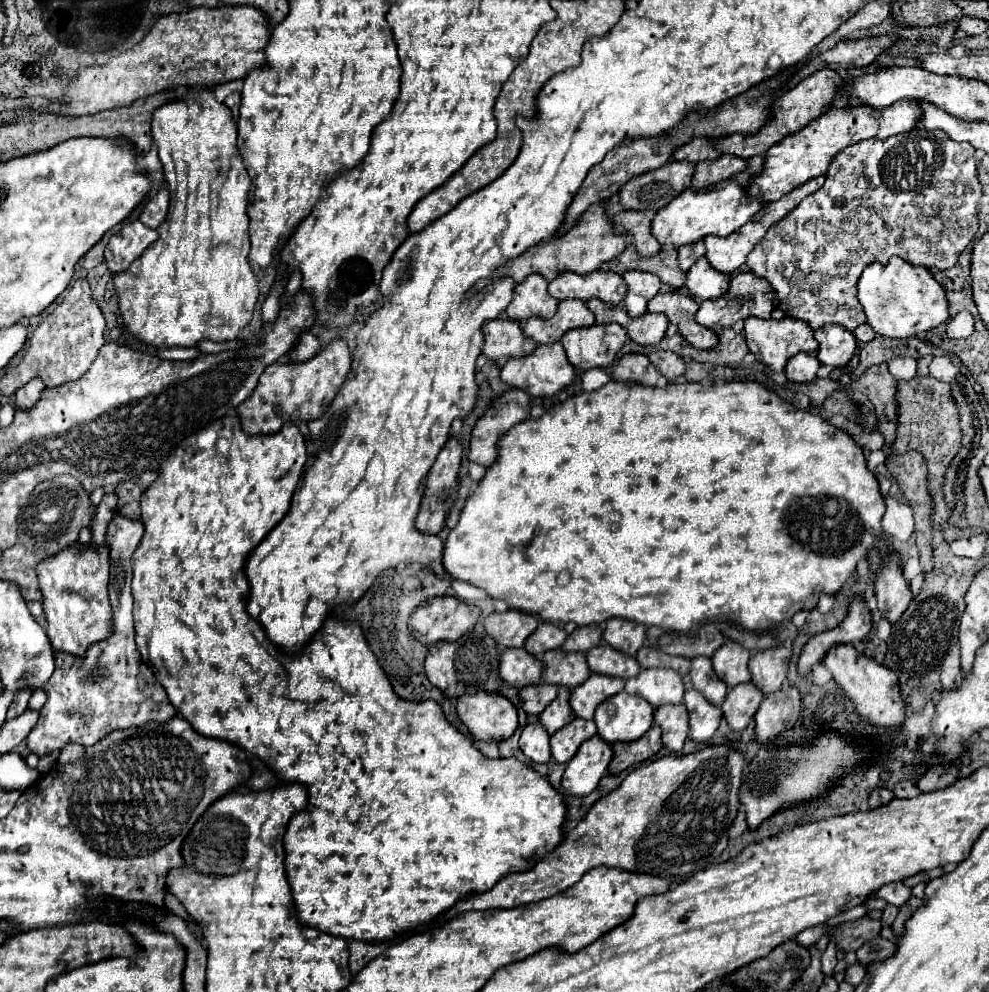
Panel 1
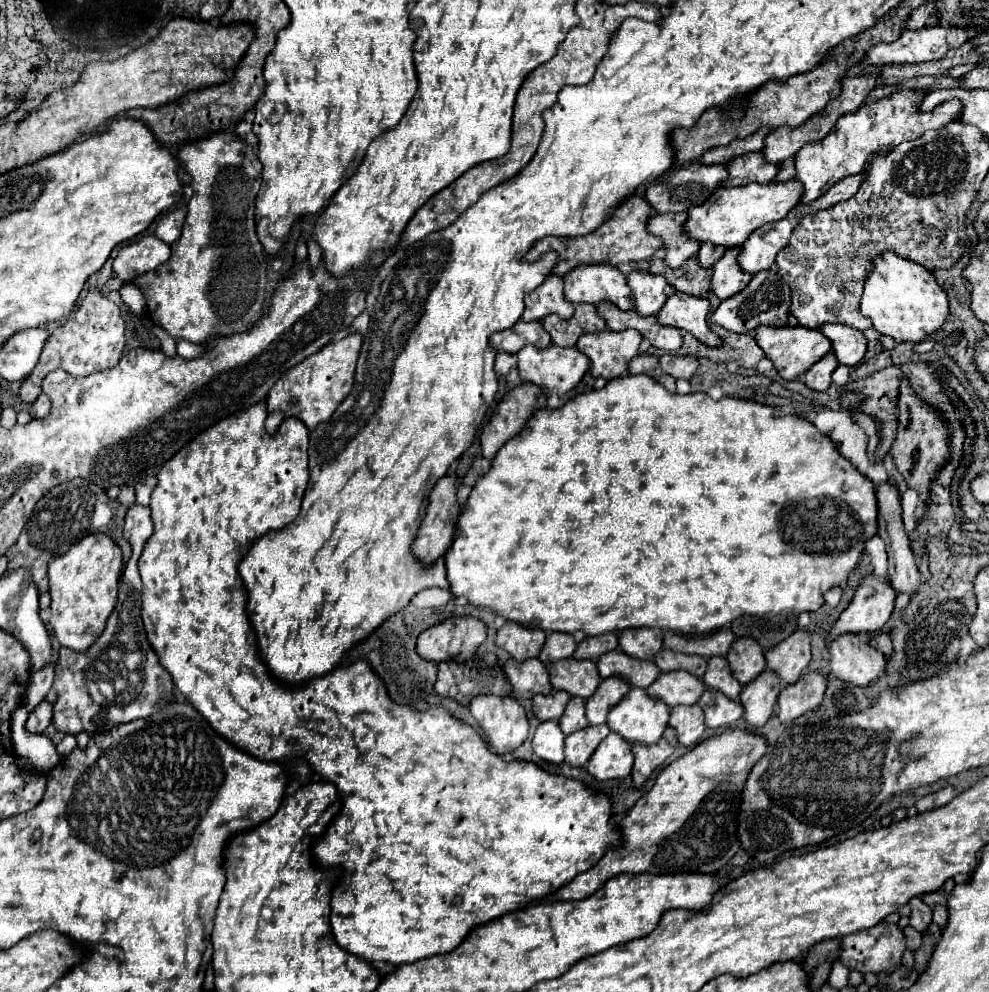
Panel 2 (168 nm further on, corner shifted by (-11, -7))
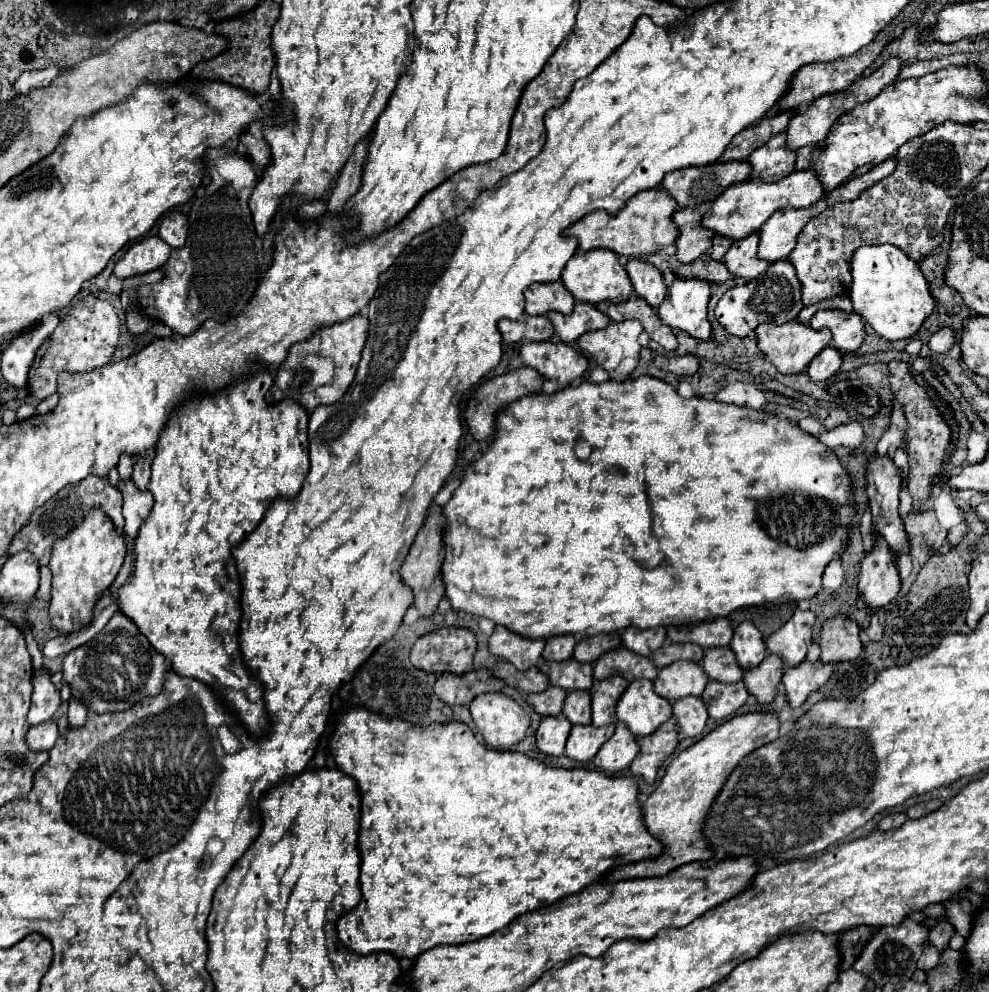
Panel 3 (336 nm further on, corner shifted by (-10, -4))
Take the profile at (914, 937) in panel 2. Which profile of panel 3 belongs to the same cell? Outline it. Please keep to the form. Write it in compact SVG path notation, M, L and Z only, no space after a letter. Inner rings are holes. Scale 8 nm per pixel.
M925 943L925 945L923 945L923 955L919 957L917 967L923 969L923 971L927 971L927 969L935 967L937 961L939 961L939 951L935 951L935 947L933 947L931 943Z

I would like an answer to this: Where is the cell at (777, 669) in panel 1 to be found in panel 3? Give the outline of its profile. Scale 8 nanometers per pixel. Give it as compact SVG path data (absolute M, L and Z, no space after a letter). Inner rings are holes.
M797 609L795 615L765 641L769 653L779 655L787 667L797 667L801 661L805 661L807 649L811 645L813 623L813 611Z

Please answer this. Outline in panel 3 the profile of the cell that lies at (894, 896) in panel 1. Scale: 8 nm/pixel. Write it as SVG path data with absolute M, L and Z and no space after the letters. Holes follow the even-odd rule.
M941 919L937 925L931 927L931 937L929 939L931 939L931 945L941 951L943 947L947 947L951 935L953 935L953 927L945 919Z

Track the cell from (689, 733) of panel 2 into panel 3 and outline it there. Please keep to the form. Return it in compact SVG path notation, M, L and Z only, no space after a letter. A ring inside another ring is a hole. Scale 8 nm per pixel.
M683 697L673 703L677 717L677 733L681 737L699 737L707 723L707 709L701 697Z

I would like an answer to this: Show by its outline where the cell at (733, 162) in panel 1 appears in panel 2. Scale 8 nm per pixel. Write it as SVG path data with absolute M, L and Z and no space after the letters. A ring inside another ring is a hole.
M752 152L752 154L734 158L728 164L728 172L730 176L726 182L722 182L722 186L744 186L750 182L768 184L776 178L776 174L780 172L780 166L764 162L764 154Z

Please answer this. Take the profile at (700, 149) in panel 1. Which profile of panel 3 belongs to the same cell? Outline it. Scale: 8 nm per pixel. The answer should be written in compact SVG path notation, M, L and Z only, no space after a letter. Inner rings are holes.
M779 113L775 117L765 117L761 123L743 129L729 143L729 147L725 149L721 161L735 161L735 159L745 161L751 155L751 151L755 151L757 147L767 143L773 135L785 131L789 119L791 119L791 113Z

